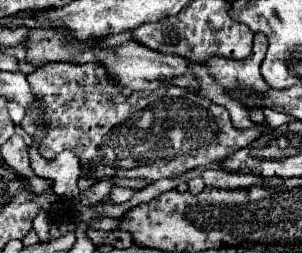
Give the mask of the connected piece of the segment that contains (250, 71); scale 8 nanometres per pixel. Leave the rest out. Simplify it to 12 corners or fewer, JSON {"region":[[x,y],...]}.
{"region":[[255,33],[245,61],[213,57],[205,67],[223,89],[237,85],[263,93],[269,85],[259,73],[267,39]]}

